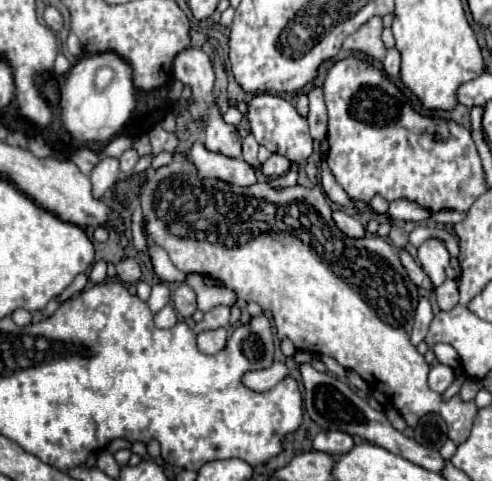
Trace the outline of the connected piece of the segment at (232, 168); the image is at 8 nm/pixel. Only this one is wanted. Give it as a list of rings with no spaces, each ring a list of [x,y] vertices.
[[[194,141],[188,151],[188,159],[194,163],[200,179],[222,179],[224,183],[234,183],[240,187],[250,187],[256,181],[256,171],[244,159],[230,159],[220,153],[212,153],[202,141]]]

